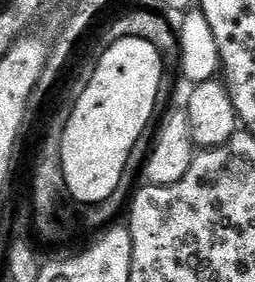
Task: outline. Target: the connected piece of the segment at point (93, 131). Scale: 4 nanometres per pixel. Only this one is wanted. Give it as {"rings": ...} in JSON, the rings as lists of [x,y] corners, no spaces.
{"rings":[[[127,37],[115,41],[115,45],[111,45],[111,49],[103,53],[63,133],[61,174],[68,198],[70,195],[75,202],[81,203],[80,205],[92,205],[107,201],[107,197],[111,197],[115,189],[119,189],[119,177],[123,177],[123,169],[127,169],[127,157],[131,157],[131,149],[135,149],[135,141],[139,141],[139,133],[150,130],[154,122],[155,97],[159,97],[159,81],[164,68],[159,49],[155,49],[151,41],[139,37]]]}

